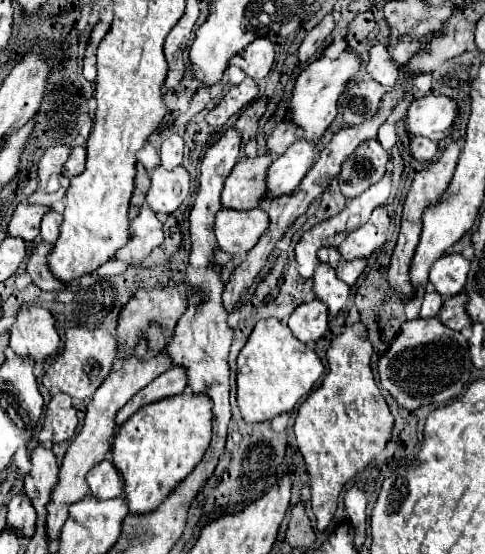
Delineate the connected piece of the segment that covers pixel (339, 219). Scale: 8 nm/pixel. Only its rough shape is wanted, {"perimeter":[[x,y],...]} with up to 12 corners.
{"perimeter":[[391,173],[313,225],[295,245],[299,275],[313,277],[317,251],[341,245],[387,203]]}

